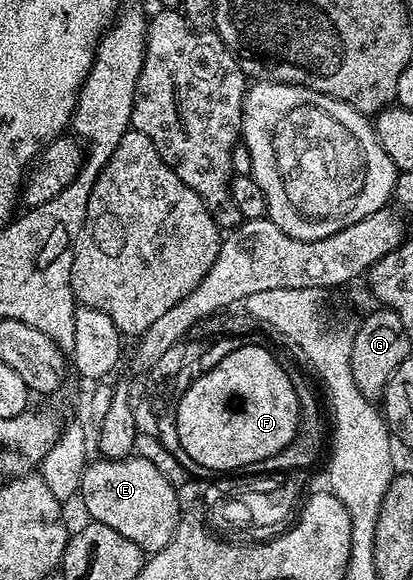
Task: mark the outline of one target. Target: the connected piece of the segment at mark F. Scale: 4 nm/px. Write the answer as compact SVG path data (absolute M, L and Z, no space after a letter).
M244 343L238 350L232 351L230 355L225 356L223 360L212 367L211 370L201 372L197 378L180 393L178 405L173 406L176 419L177 434L180 435L180 447L187 452L196 463L202 465L207 471L214 469L242 469L238 471L249 470L250 465L268 459L269 456L276 455L278 451L284 451L286 447L293 441L293 437L297 435L299 427L299 404L297 391L293 387L291 374L286 374L286 369L265 349L262 345L250 345Z

